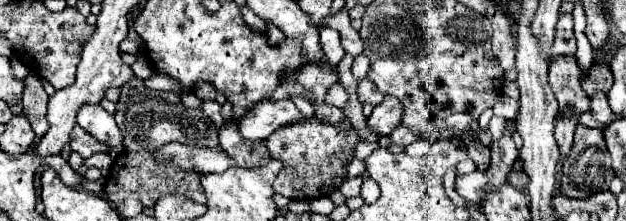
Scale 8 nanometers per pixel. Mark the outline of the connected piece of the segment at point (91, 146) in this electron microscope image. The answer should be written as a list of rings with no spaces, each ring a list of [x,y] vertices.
[[[77,126],[77,140],[73,138],[71,142],[73,148],[77,148],[79,156],[81,158],[89,158],[91,154],[97,154],[97,152],[109,152],[109,146],[97,142],[89,132],[85,132],[81,126]]]

